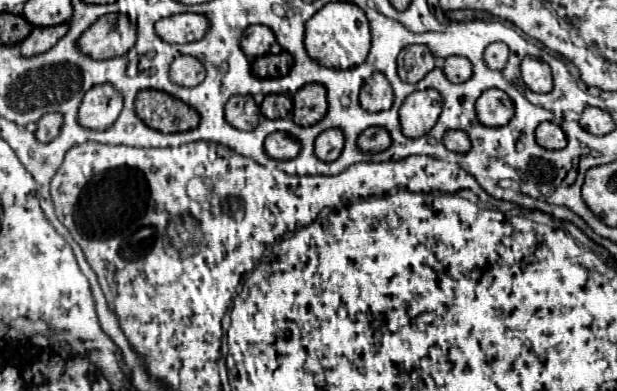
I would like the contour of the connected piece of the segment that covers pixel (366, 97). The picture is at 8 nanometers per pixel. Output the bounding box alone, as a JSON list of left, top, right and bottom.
[359,73,393,113]

